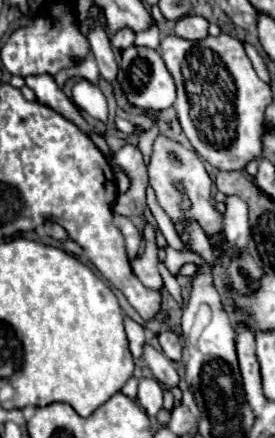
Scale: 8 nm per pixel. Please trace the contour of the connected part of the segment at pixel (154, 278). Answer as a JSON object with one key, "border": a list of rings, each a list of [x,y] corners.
{"border":[[[146,225],[144,237],[146,237],[146,249],[142,255],[132,259],[132,271],[140,279],[140,283],[144,283],[144,287],[160,291],[164,287],[164,281],[162,275],[158,273],[158,257],[156,257],[158,247],[154,243],[154,229],[150,225]]]}

